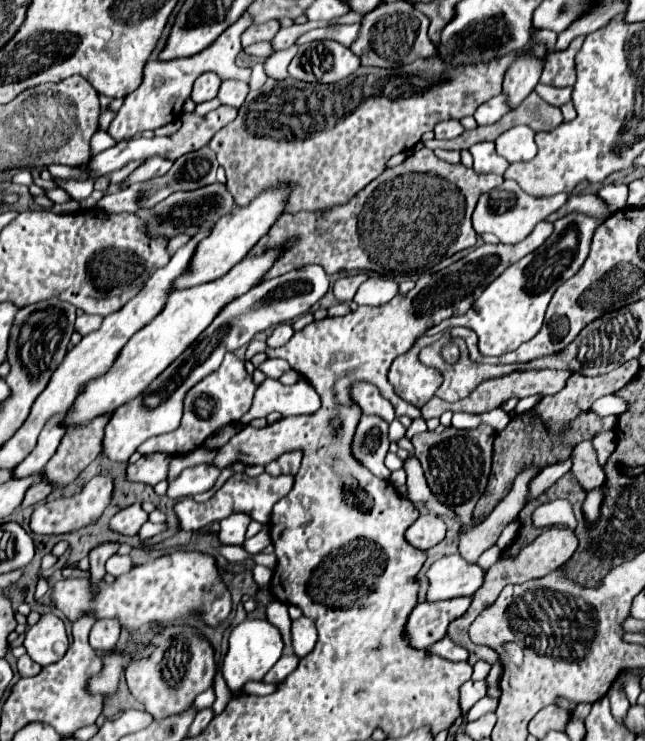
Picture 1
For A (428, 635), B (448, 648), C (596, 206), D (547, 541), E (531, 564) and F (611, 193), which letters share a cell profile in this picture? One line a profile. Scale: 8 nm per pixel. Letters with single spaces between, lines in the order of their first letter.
A
B
C
D E
F

